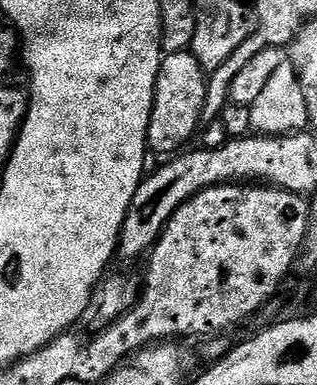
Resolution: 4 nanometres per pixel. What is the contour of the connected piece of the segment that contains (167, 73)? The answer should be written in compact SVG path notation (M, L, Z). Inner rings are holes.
M182 50L164 57L157 72L157 84L153 96L151 119L147 129L147 145L152 151L163 156L174 156L188 145L191 137L196 137L200 129L201 108L205 104L208 75L195 55Z

